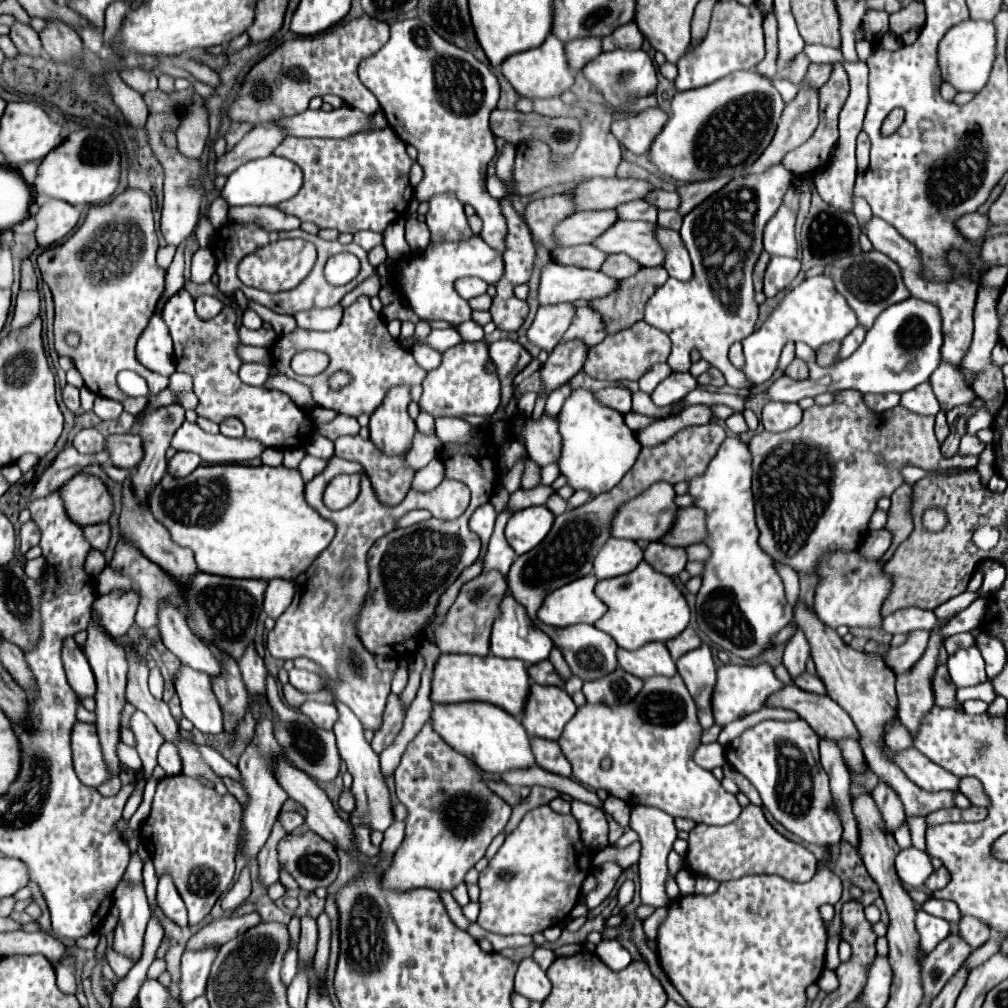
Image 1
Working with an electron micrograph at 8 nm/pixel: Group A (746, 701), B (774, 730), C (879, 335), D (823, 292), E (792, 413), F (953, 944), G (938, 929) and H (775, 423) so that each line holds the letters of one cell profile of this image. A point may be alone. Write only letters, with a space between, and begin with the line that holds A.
A
B
C
D
E H
F
G

